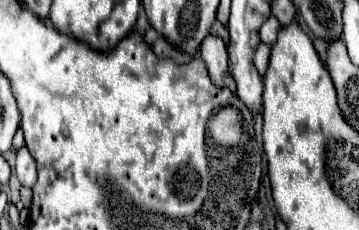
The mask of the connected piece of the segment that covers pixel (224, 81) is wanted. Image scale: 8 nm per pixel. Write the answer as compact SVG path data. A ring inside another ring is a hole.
M207 35L203 45L201 45L201 57L209 69L213 83L219 87L229 87L231 91L235 91L235 79L229 73L227 47L225 47L223 39L217 35Z

